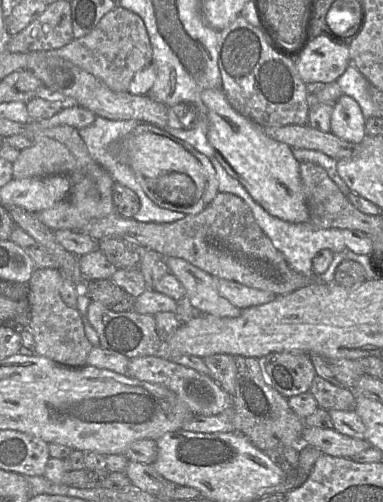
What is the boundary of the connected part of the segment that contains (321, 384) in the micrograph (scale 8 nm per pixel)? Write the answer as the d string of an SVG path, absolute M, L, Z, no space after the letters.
M318 375L314 378L309 392L320 408L355 411L356 395L352 390L336 386Z

